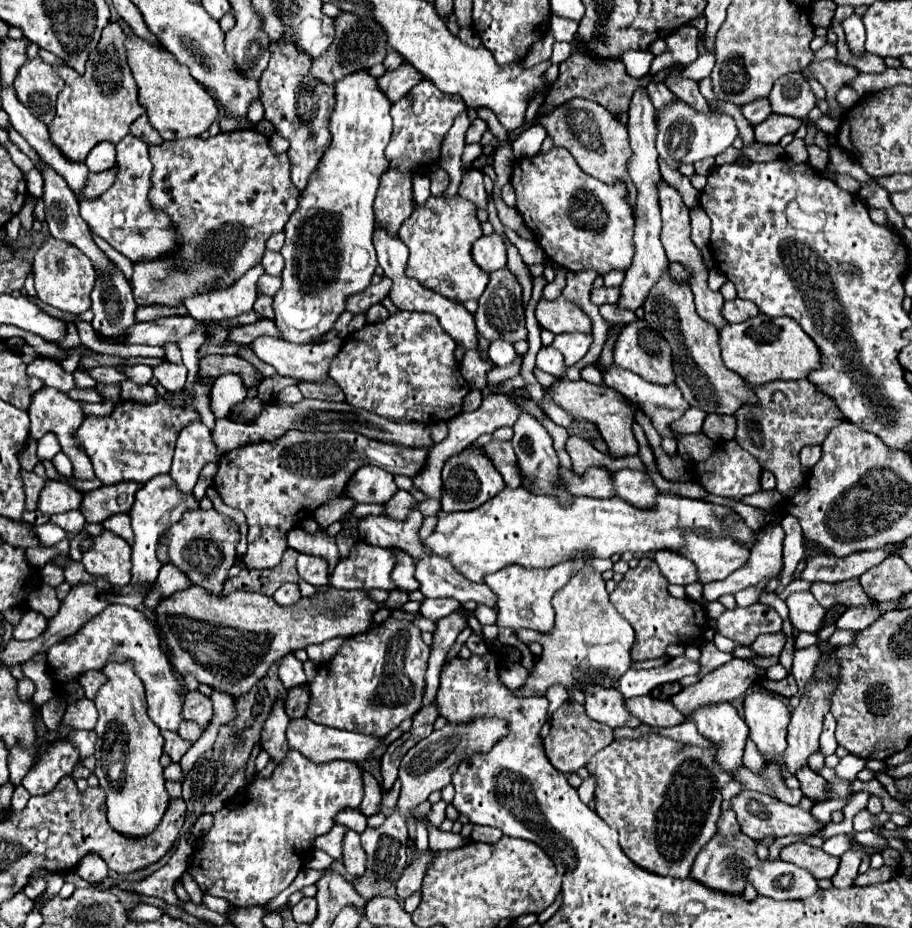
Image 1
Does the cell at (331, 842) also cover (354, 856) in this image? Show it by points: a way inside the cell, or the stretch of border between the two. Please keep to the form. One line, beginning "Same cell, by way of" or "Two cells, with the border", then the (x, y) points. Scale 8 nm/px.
Two cells, with the border (342, 858), (343, 840), (348, 829)

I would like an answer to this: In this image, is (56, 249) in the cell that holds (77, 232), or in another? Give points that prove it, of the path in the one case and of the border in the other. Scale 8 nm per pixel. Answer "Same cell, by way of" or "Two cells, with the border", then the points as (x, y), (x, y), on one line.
Two cells, with the border (51, 235), (57, 240), (67, 241), (69, 244), (74, 244), (79, 248), (91, 260), (97, 275)

